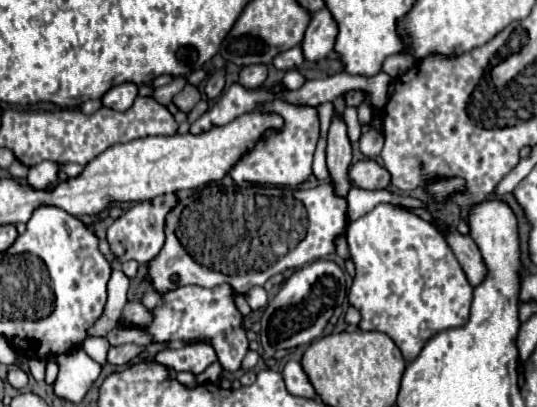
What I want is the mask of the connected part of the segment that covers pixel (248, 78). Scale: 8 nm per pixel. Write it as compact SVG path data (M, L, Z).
M247 65L239 73L239 83L245 89L257 89L267 79L267 65Z

